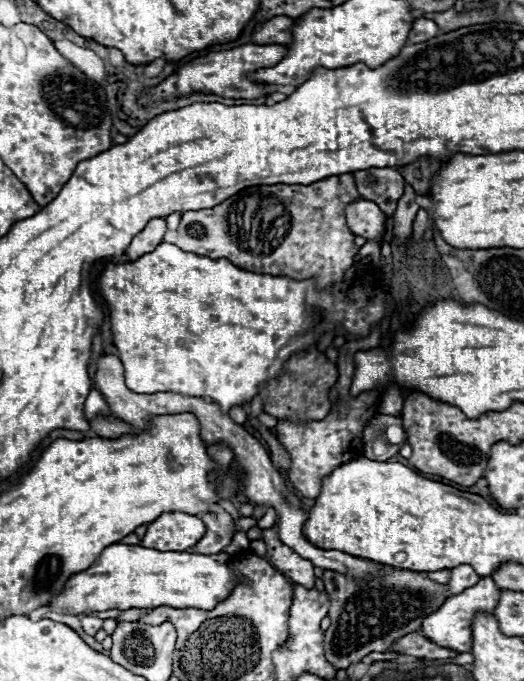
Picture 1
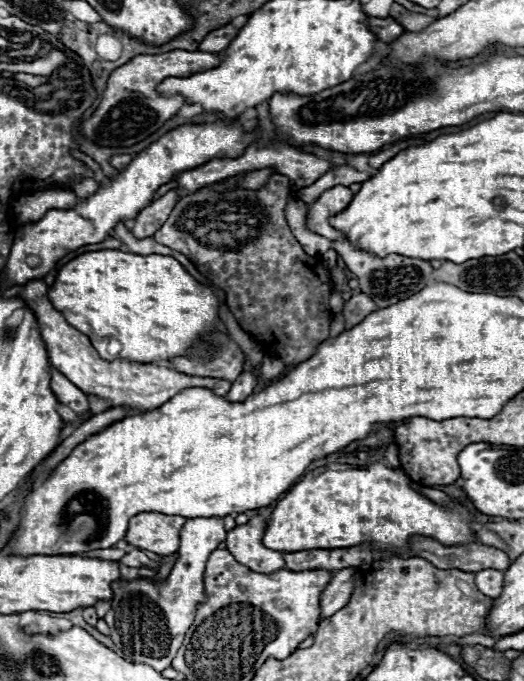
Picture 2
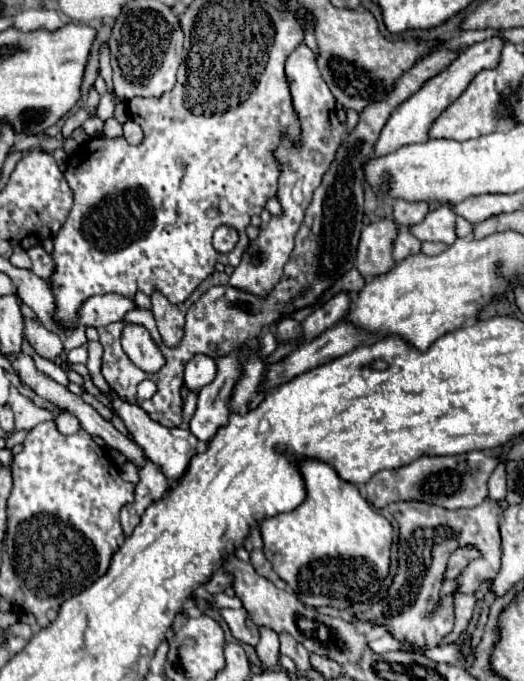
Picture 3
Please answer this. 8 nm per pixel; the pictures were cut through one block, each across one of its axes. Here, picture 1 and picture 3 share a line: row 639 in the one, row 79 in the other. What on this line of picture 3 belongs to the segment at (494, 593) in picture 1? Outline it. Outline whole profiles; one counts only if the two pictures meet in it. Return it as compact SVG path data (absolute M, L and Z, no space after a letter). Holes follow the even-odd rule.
M494 34L492 38L480 42L480 44L474 44L474 46L468 46L464 52L458 54L456 60L452 60L452 64L442 70L440 74L436 74L434 78L426 80L426 84L416 92L412 94L408 100L404 100L388 118L386 126L382 128L382 134L378 138L378 144L374 148L374 154L376 156L384 156L384 154L390 154L394 150L398 150L400 146L404 144L414 144L414 142L426 142L428 140L428 128L430 124L440 116L442 110L446 110L464 90L466 86L472 82L472 78L480 72L480 70L492 70L498 66L500 62L500 52L502 52L502 46L506 42Z

